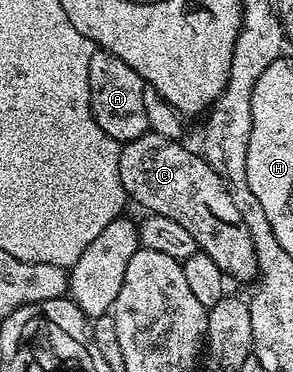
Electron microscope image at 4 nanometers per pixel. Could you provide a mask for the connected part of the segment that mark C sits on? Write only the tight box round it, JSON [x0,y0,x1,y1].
[118,131,257,282]

